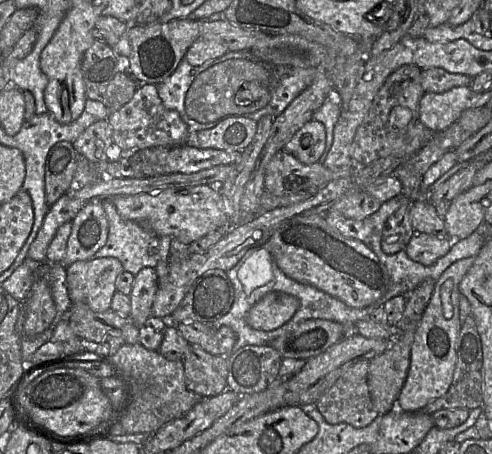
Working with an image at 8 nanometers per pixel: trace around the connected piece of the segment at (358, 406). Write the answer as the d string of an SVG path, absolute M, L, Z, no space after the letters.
M361 359L341 374L332 387L316 402L318 411L329 424L347 423L355 428L368 426L379 415L372 403L368 387L370 360Z

